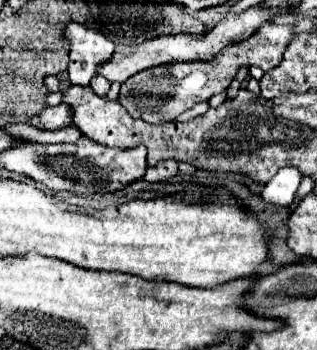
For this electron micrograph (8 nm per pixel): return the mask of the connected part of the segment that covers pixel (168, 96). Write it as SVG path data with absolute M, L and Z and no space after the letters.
M262 25L254 37L248 37L246 41L240 41L238 45L230 45L214 57L214 61L208 63L186 63L186 65L160 65L158 69L146 69L146 73L136 73L120 87L118 103L130 113L134 119L142 119L146 123L164 123L174 121L180 113L190 109L192 105L200 101L208 101L210 95L218 91L226 91L232 83L236 71L242 65L256 65L262 71L270 71L282 61L282 53L286 51L286 45L290 43L292 27L290 25Z

